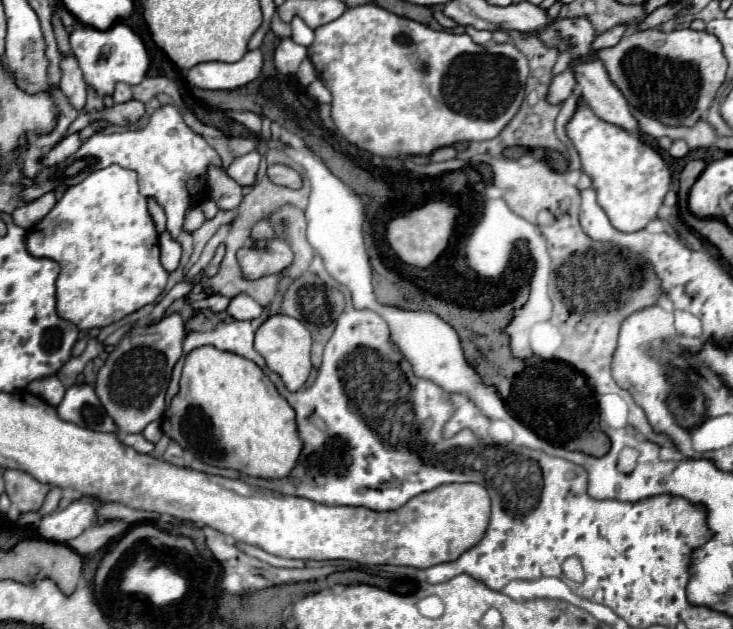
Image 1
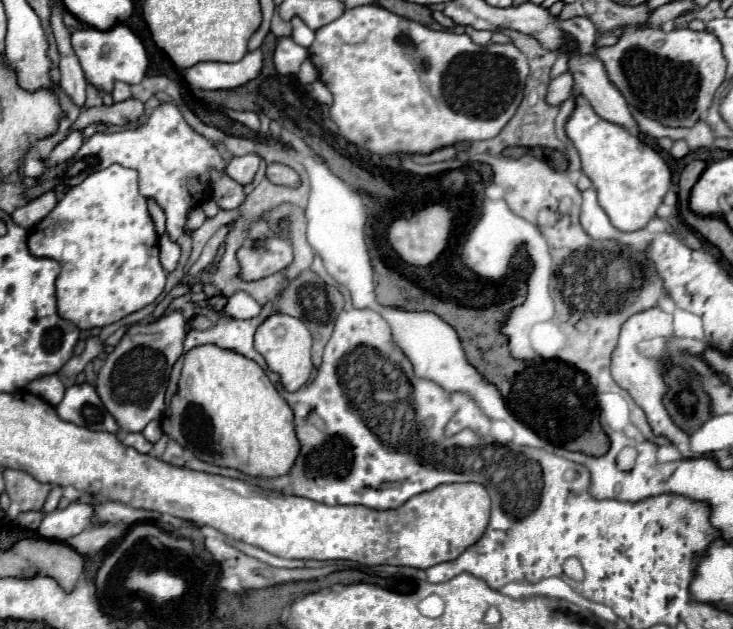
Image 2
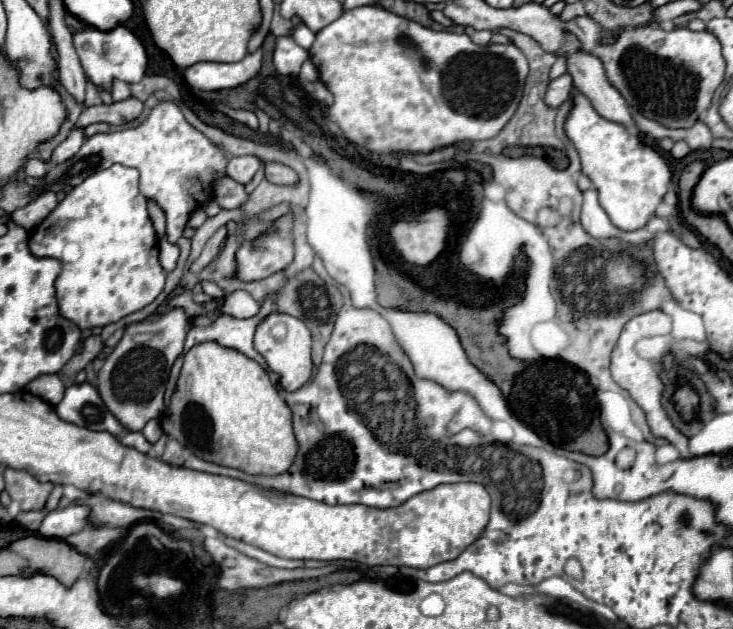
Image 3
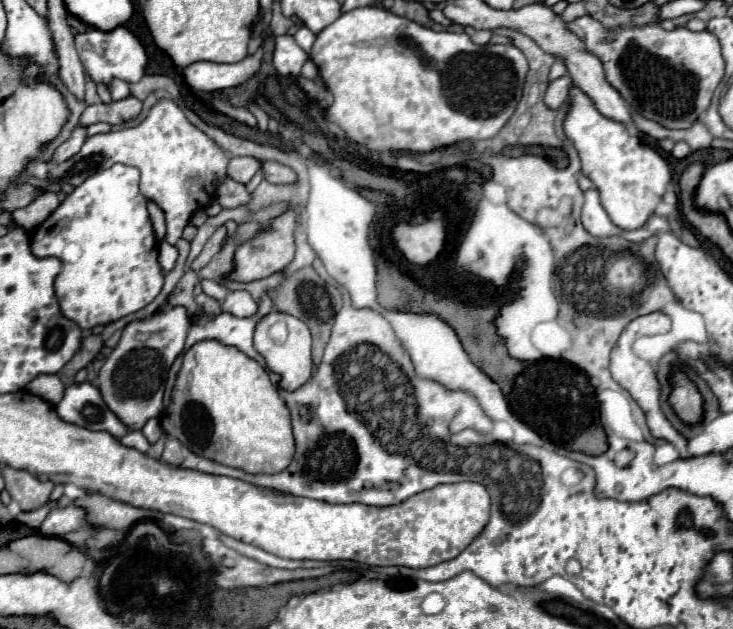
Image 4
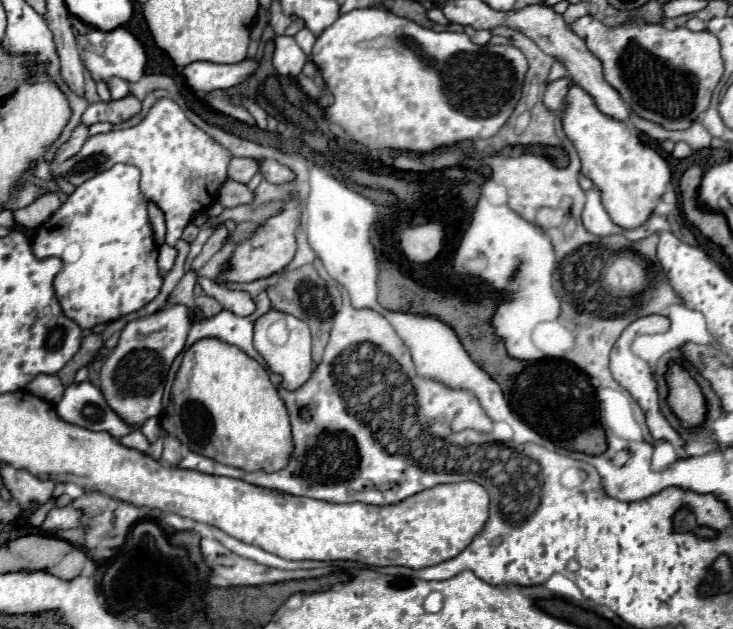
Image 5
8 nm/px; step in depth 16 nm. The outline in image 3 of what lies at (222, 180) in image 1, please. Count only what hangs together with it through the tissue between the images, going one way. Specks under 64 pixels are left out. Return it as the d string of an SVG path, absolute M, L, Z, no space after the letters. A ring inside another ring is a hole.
M216 178L216 198L222 208L238 208L248 200L248 192L244 184L234 182L232 178Z

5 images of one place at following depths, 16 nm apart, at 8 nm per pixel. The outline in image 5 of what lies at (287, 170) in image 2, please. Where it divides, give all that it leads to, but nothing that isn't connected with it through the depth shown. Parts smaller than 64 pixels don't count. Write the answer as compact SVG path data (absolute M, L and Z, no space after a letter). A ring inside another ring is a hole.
M258 160L260 172L264 176L264 180L272 182L272 184L282 184L282 182L290 182L294 180L294 172L282 164L278 164L276 160Z

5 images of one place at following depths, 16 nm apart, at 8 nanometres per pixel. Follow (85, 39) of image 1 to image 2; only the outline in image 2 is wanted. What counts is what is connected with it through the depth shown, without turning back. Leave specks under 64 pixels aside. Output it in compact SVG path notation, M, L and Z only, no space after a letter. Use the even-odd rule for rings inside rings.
M118 24L112 30L96 30L84 28L72 34L72 46L80 58L84 68L84 76L90 84L94 84L100 92L110 92L114 80L122 80L126 84L138 84L148 68L148 54L140 42L140 38L124 24Z

